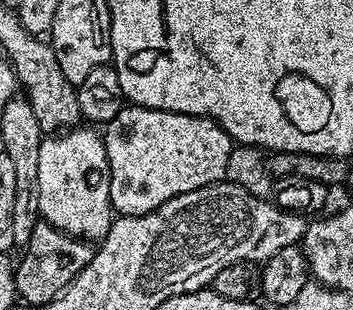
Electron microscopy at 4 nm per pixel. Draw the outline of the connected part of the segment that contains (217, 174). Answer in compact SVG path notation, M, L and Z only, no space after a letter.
M127 105L105 127L111 166L111 206L120 216L143 215L165 201L227 178L233 140L214 119Z

